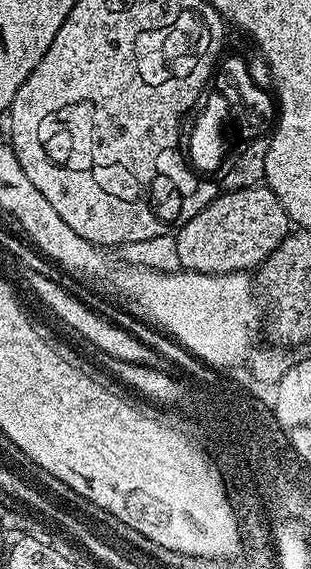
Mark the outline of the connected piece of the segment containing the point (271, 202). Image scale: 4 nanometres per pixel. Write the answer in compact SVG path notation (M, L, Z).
M267 184L221 192L194 219L179 226L175 239L180 269L189 273L248 273L259 267L289 232L286 211Z

